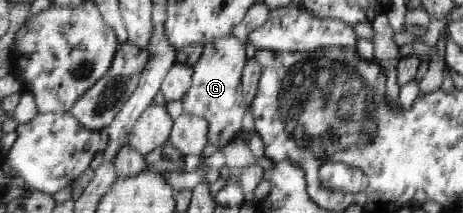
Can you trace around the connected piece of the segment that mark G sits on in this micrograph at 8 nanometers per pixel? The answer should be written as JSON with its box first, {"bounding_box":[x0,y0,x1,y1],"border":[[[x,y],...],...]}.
{"bounding_box":[181,35,247,146],"border":[[[234,35],[223,38],[215,38],[215,42],[203,45],[203,52],[199,60],[194,64],[194,73],[189,91],[181,101],[183,113],[200,116],[208,122],[208,143],[215,146],[225,146],[232,142],[242,132],[243,115],[247,105],[244,103],[241,86],[242,70],[247,58],[245,51],[247,42],[238,40]]]}

